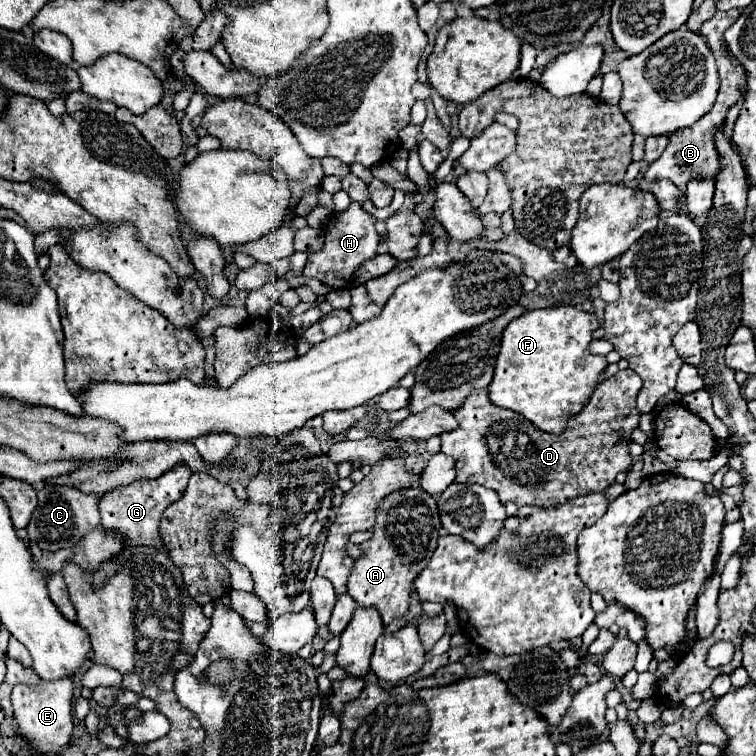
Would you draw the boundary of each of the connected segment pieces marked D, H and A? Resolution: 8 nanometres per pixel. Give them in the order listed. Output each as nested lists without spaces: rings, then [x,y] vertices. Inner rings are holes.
[[[621,370],[619,374],[607,378],[607,382],[599,384],[595,394],[591,396],[591,402],[583,408],[581,414],[573,416],[567,422],[567,430],[563,434],[545,434],[541,430],[531,430],[531,424],[515,412],[507,412],[499,406],[493,406],[485,390],[475,390],[461,410],[455,410],[455,418],[459,422],[457,432],[447,432],[441,436],[441,452],[453,456],[457,460],[457,482],[467,484],[481,484],[485,488],[491,488],[499,494],[501,502],[513,502],[517,506],[557,506],[571,498],[585,496],[591,492],[601,492],[607,486],[615,482],[615,476],[619,472],[627,472],[631,466],[629,456],[629,444],[631,432],[639,426],[641,412],[635,406],[637,394],[641,390],[641,378],[633,370]]]
[[[351,202],[351,206],[345,212],[337,212],[331,216],[331,226],[325,234],[327,242],[321,252],[313,252],[307,258],[307,266],[303,270],[305,278],[317,278],[319,282],[327,284],[329,288],[351,288],[357,268],[375,258],[379,252],[381,236],[375,230],[375,218],[361,208],[361,204]]]
[[[419,486],[389,496],[377,510],[373,540],[361,544],[363,556],[355,560],[353,574],[349,576],[349,594],[359,606],[371,606],[381,614],[385,632],[397,632],[421,616],[423,610],[415,580],[429,564],[441,530],[437,502]]]

